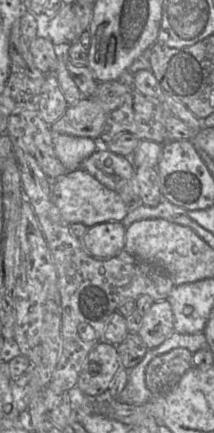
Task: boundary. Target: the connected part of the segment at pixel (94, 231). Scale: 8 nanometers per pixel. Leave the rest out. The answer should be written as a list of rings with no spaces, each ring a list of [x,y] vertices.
[[[108,221],[88,227],[81,240],[90,255],[107,259],[124,250],[125,233],[126,227],[121,221]]]

